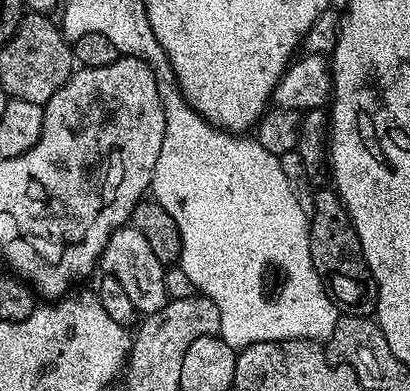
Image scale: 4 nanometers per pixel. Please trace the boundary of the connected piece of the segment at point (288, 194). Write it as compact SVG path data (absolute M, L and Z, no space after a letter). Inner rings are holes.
M176 76L172 82L160 93L166 131L162 135L158 163L154 163L150 193L178 227L178 267L190 279L193 290L209 297L218 306L218 315L222 318L219 337L237 351L256 341L327 342L342 313L312 266L308 234L310 217L294 195L292 185L282 171L280 158L266 151L266 147L251 136L229 133L208 124L206 118L195 113L180 94ZM271 265L280 269L284 282L273 301L260 301L260 280L267 275Z

